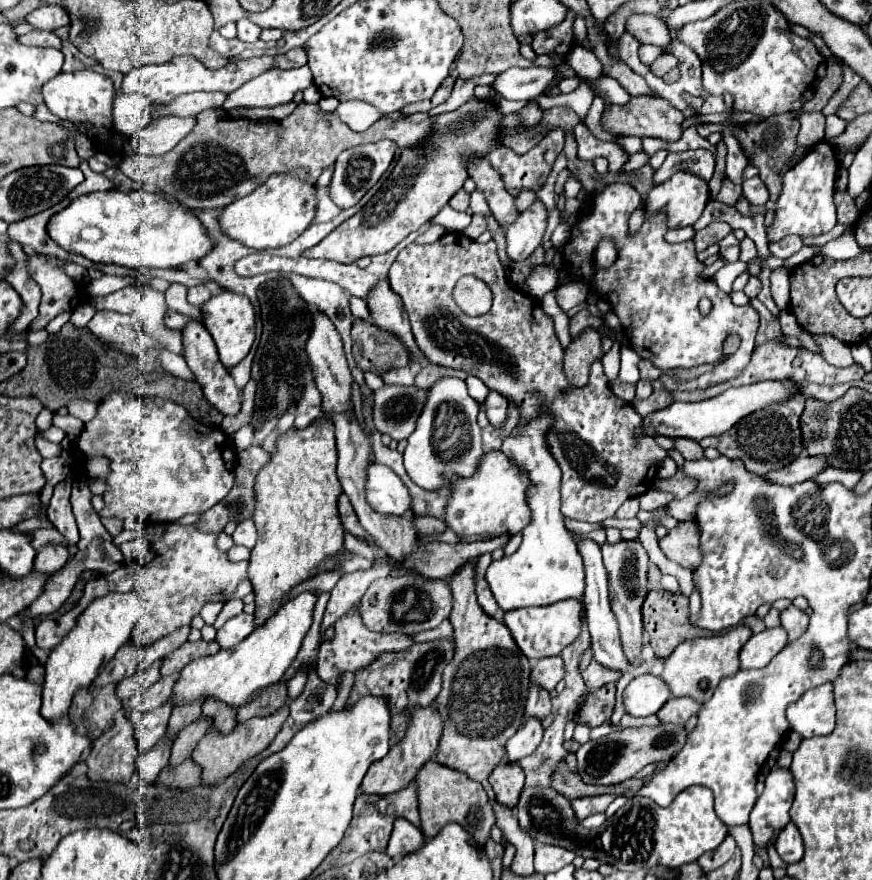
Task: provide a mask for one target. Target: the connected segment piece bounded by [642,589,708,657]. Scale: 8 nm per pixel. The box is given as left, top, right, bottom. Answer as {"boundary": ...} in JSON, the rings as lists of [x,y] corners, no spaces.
{"boundary":[[[648,591],[646,601],[642,603],[642,625],[644,633],[648,635],[648,643],[654,649],[656,657],[668,657],[674,647],[686,639],[696,639],[702,635],[708,635],[702,629],[694,629],[688,625],[688,597],[684,595],[674,595],[670,591]]]}

